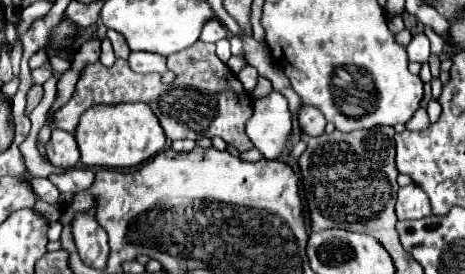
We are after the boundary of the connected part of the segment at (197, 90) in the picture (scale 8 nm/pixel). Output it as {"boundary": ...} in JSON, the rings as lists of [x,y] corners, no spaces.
{"boundary":[[[196,42],[194,46],[190,46],[190,48],[186,48],[186,50],[178,52],[178,54],[168,56],[168,70],[172,70],[176,74],[176,78],[174,78],[172,84],[162,84],[160,74],[136,74],[136,72],[132,72],[126,60],[116,60],[116,64],[110,66],[110,68],[106,68],[102,64],[92,64],[92,66],[88,66],[82,72],[82,76],[80,76],[80,80],[76,84],[76,90],[74,90],[70,102],[56,112],[54,126],[60,128],[60,130],[66,130],[70,134],[74,134],[80,116],[90,106],[94,106],[94,104],[146,102],[152,108],[152,112],[156,114],[156,118],[160,120],[166,138],[170,138],[170,140],[194,140],[196,142],[196,140],[202,140],[202,138],[220,136],[228,146],[234,146],[240,152],[246,152],[246,150],[254,148],[254,144],[250,142],[250,138],[244,132],[244,126],[246,126],[246,122],[252,116],[252,100],[246,94],[246,90],[242,88],[240,80],[232,74],[232,70],[218,60],[218,56],[214,52],[214,44]]]}

